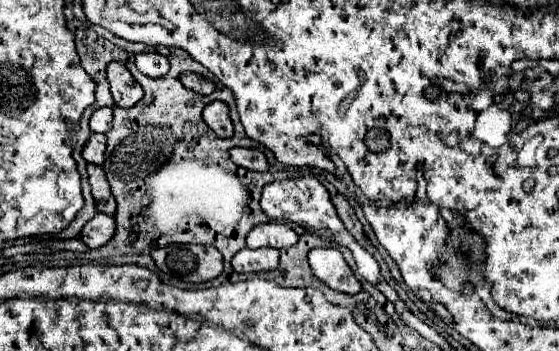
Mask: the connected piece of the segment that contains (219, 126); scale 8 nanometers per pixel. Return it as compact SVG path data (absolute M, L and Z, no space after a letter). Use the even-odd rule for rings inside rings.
M212 101L204 107L202 113L204 121L208 123L210 129L216 131L218 137L232 137L232 121L230 121L230 113L228 113L228 105L222 101Z

